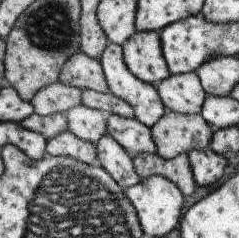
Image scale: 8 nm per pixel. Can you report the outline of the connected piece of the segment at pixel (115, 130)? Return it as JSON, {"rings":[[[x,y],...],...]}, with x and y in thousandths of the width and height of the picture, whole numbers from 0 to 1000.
{"rings":[[[448,483],[448,550],[552,664],[573,647],[649,647],[632,546],[573,496]]]}

